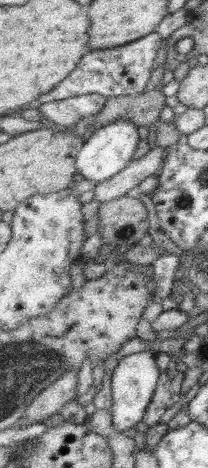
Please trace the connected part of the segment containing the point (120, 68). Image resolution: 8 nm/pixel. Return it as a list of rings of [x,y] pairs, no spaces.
[[[154,32],[142,40],[134,40],[132,43],[120,47],[88,51],[70,77],[62,81],[62,84],[59,84],[54,91],[42,95],[40,102],[42,104],[52,103],[52,101],[92,93],[104,95],[106,98],[138,96],[144,93],[152,81],[152,75],[154,75],[154,61],[156,61],[157,51],[160,51],[161,41],[161,36]]]

